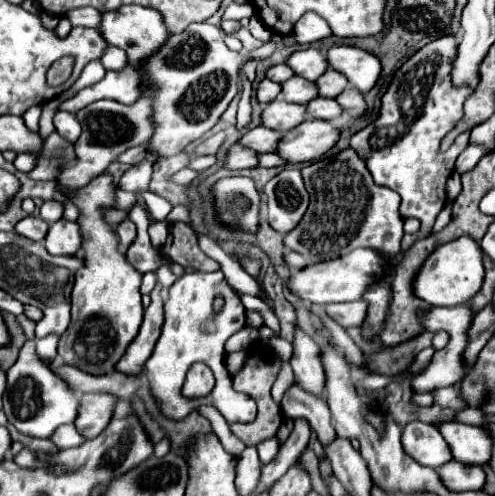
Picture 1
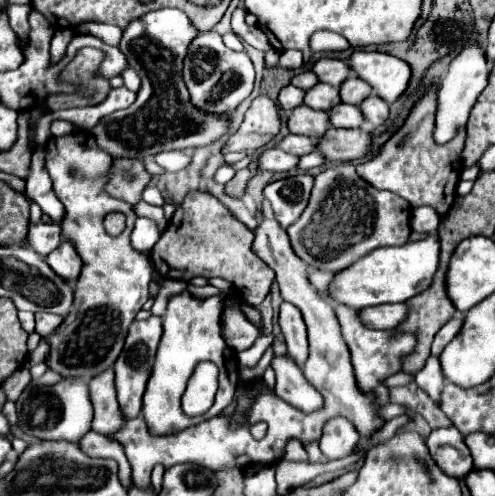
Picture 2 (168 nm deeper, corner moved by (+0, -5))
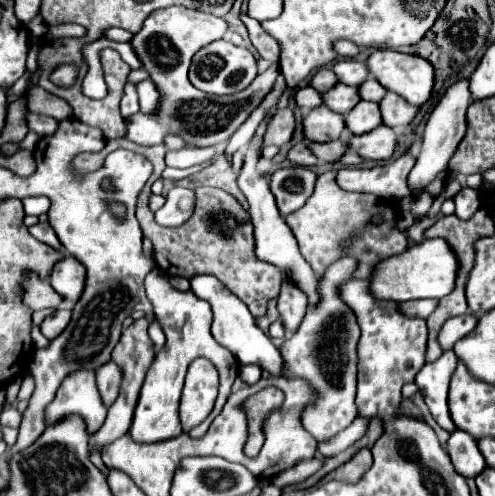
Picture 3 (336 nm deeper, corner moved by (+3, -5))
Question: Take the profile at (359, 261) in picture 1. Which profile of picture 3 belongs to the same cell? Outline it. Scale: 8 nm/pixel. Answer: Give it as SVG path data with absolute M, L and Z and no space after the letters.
M425 238L409 246L405 252L377 262L371 272L369 292L373 292L377 300L393 300L393 302L405 302L415 298L443 298L455 286L457 268L459 268L457 258L443 238L433 240Z

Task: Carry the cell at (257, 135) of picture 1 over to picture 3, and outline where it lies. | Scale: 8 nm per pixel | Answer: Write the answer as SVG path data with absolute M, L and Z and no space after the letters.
M343 138L339 140L333 140L333 142L325 142L325 144L317 144L317 142L307 142L307 148L319 158L319 162L335 162L345 150L347 150L347 144Z

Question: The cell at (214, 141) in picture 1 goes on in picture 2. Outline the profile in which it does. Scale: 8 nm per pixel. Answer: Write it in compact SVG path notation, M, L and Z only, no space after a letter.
M258 96L248 108L240 130L230 134L230 140L222 148L222 154L240 150L254 152L266 146L280 132L280 128L282 128L282 118L278 102Z

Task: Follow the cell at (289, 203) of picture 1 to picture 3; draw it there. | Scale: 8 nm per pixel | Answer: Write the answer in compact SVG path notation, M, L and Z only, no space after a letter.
M303 166L279 168L273 172L271 192L275 196L277 208L283 218L293 214L307 202L307 198L313 194L315 178L317 178L315 172L311 172Z

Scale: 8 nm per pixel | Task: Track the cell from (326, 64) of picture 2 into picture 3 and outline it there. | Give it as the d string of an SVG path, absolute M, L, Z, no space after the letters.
M337 60L333 62L331 70L335 72L337 80L347 86L359 86L367 78L367 66L357 60Z

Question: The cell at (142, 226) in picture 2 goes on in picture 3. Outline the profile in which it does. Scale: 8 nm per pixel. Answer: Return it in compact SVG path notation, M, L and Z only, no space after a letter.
M173 188L167 194L163 208L155 212L155 222L161 226L181 226L187 222L195 208L195 192L187 188Z

